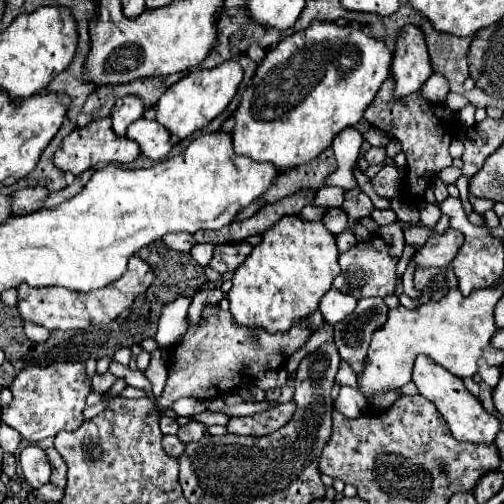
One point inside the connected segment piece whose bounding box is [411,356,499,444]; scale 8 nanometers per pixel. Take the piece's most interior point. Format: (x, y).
(469, 422)

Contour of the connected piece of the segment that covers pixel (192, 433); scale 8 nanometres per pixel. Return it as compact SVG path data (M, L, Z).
M189 422L185 426L179 428L177 436L181 438L181 442L191 442L191 440L199 440L203 434L205 434L207 426L201 424L201 422Z

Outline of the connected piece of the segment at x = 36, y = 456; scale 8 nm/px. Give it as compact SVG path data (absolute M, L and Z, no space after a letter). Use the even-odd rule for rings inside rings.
M27 446L21 450L19 456L21 468L23 468L23 478L31 488L41 488L43 484L49 482L51 476L51 466L47 460L47 454L39 446Z

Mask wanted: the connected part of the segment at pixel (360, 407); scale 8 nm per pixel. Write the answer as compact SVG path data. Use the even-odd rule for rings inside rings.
M341 388L339 396L335 400L335 408L339 412L343 412L347 418L355 418L357 412L365 412L369 406L369 402L365 400L365 396L353 388Z

